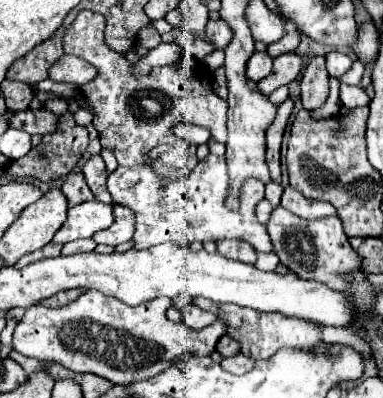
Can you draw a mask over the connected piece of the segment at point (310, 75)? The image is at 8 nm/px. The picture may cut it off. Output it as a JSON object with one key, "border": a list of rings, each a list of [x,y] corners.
{"border":[[[314,56],[308,60],[302,72],[302,106],[306,110],[316,110],[324,106],[328,98],[328,72],[324,64],[324,56]]]}

